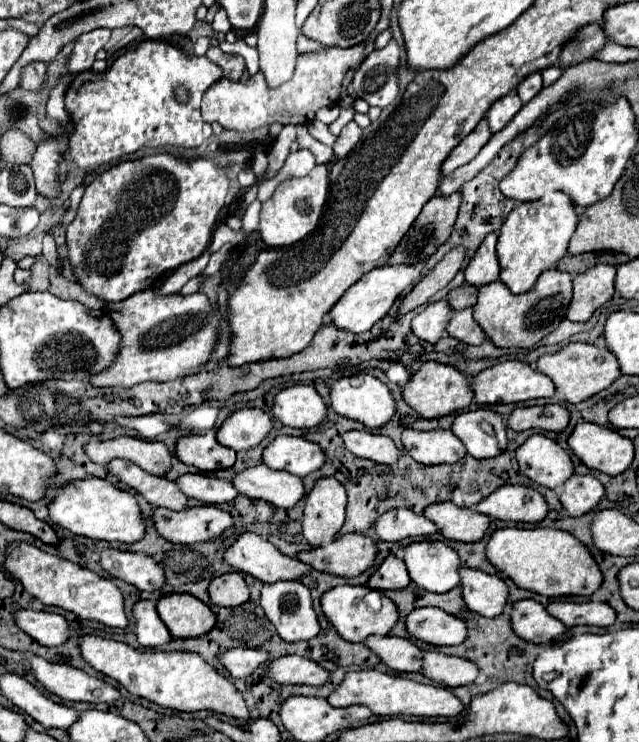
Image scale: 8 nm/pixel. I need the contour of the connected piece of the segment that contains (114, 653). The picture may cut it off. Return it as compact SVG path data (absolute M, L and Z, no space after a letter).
M79 636L79 650L83 660L97 672L117 680L129 694L151 700L163 708L179 712L209 710L215 714L247 720L249 712L239 694L239 690L221 676L213 666L209 666L201 656L193 652L153 652L139 654L139 650L129 644L99 638L99 636Z

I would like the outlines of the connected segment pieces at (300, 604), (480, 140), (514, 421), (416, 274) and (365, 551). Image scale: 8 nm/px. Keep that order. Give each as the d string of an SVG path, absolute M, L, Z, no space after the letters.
M273 582L263 584L261 588L261 608L265 610L265 616L271 624L275 624L279 636L285 642L299 642L299 640L311 640L319 632L317 614L311 604L311 592L301 582Z
M481 120L481 124L477 124L477 128L465 140L461 140L457 148L453 148L449 160L445 160L445 164L441 166L441 178L449 176L455 168L471 162L489 138L491 138L491 130L487 126L487 120Z
M559 404L545 406L521 406L507 416L507 426L521 432L529 428L561 432L569 424L569 412Z
M425 262L397 264L397 266L385 264L381 268L373 268L341 296L341 300L331 310L331 320L335 322L337 328L357 332L357 334L367 332L377 320L381 320L389 312L389 308L395 304L401 292L407 290L411 284L415 284L421 278L423 268L425 268Z
M345 534L327 546L299 552L297 560L309 564L317 572L355 578L365 572L377 554L375 540L361 534Z

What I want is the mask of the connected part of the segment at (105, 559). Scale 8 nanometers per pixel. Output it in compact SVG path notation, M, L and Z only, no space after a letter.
M105 548L99 560L101 568L113 578L133 584L139 590L159 590L165 582L163 568L149 556L141 552L123 552L117 548Z

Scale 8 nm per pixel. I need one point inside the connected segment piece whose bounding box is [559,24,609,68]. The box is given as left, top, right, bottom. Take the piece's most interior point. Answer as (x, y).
(589, 40)

